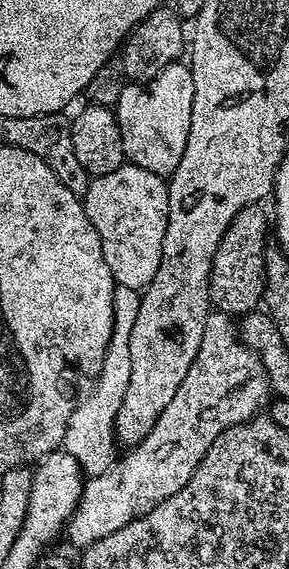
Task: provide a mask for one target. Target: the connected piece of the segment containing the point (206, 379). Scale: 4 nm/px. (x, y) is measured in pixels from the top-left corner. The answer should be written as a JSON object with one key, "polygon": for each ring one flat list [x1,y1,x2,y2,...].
{"polygon":[[212,310,206,317,197,359,193,359,189,371,185,371,185,379,181,379,181,387,177,387,173,400,165,406,161,415,157,415,153,431,149,431,149,435,145,435,139,445,128,448,124,457,123,454,116,456,105,471,86,478,75,513,65,526,65,537,73,544,86,547,97,543,105,539,105,535,113,535,113,531,125,527,125,523,133,523,133,519,143,516,165,499,169,499,169,495,177,495,177,491,181,491,181,487,185,487,185,483,193,479,193,471,197,471,201,459,205,459,205,451,213,447,217,435,221,435,229,427,245,423,268,404,272,391,265,367,259,356,248,345,243,344,236,326,233,321,231,325,231,321,228,314]]}

